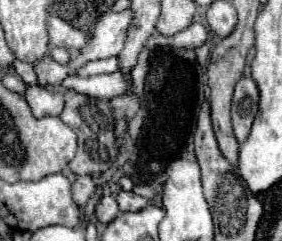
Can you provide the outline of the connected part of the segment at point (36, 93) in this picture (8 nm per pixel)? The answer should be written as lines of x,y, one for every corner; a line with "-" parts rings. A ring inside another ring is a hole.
39,85
27,87
25,99
29,101
33,117
59,115
63,111
63,97
61,97
61,93
49,93
49,89
43,89

